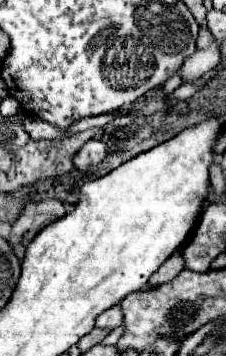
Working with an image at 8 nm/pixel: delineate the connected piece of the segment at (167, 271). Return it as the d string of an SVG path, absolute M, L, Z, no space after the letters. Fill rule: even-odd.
M178 252L178 254L174 254L174 256L170 256L166 264L160 266L160 270L154 274L154 278L150 278L150 282L146 284L146 288L148 288L148 286L160 286L160 284L164 284L164 282L174 280L174 278L180 274L182 268L184 268L184 266L182 266L182 258L180 258L180 252Z

